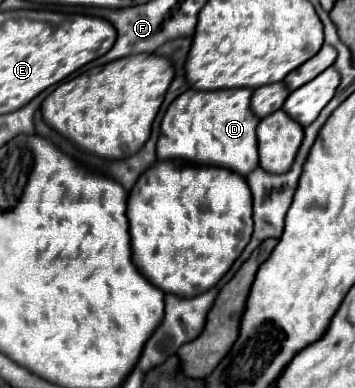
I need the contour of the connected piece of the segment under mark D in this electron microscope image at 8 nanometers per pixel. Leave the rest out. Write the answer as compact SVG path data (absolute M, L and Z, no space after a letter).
M250 88L196 92L186 90L166 110L162 118L162 134L156 144L158 160L190 160L230 168L242 176L258 168L256 126L258 116L250 110Z

